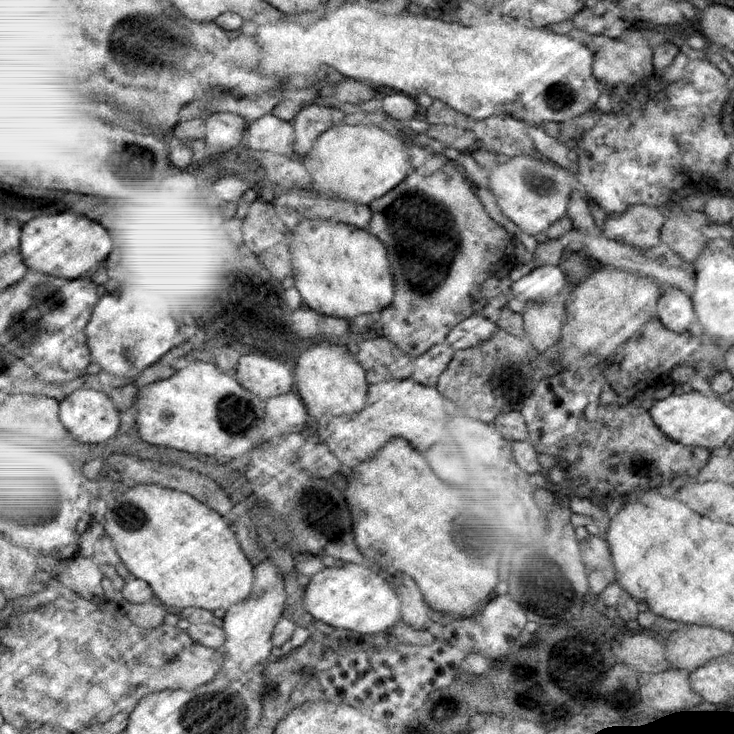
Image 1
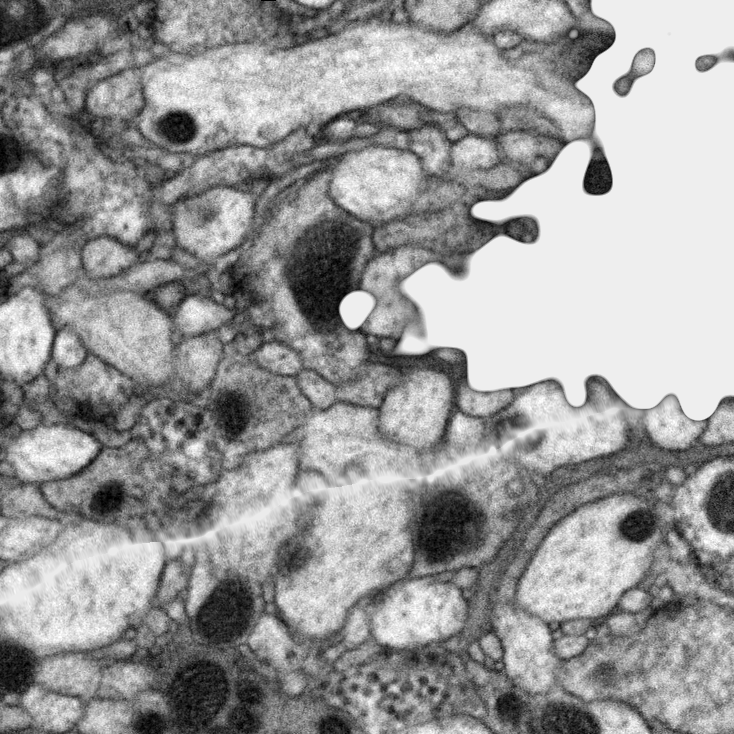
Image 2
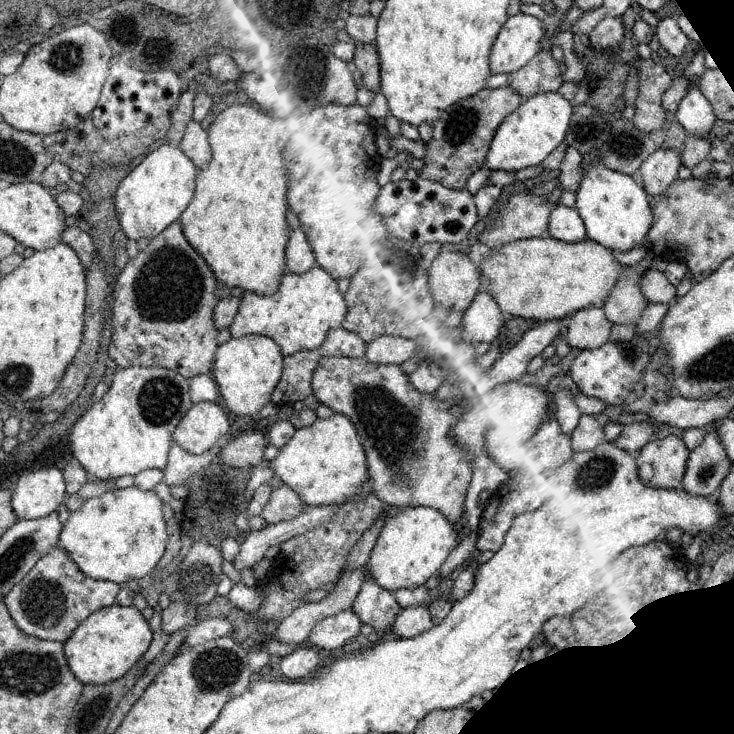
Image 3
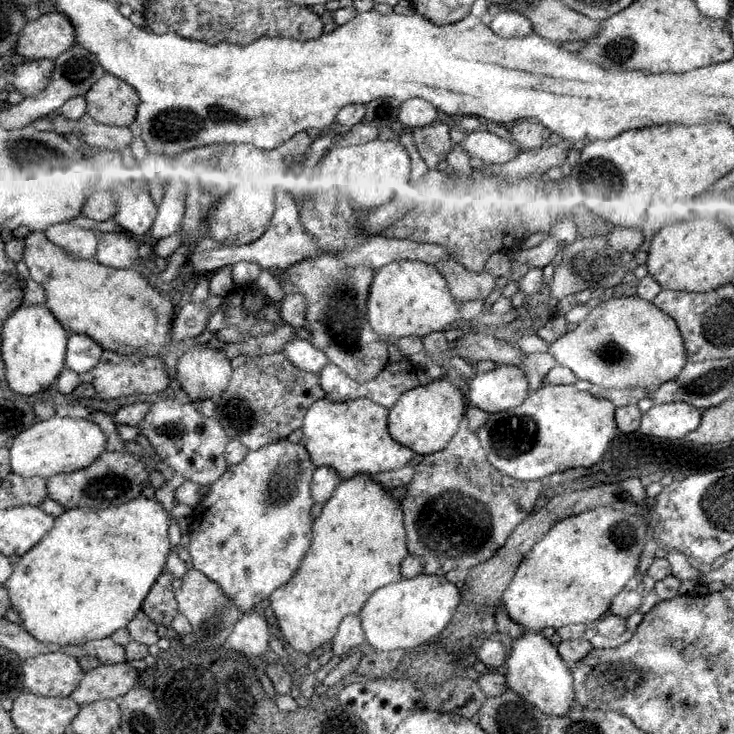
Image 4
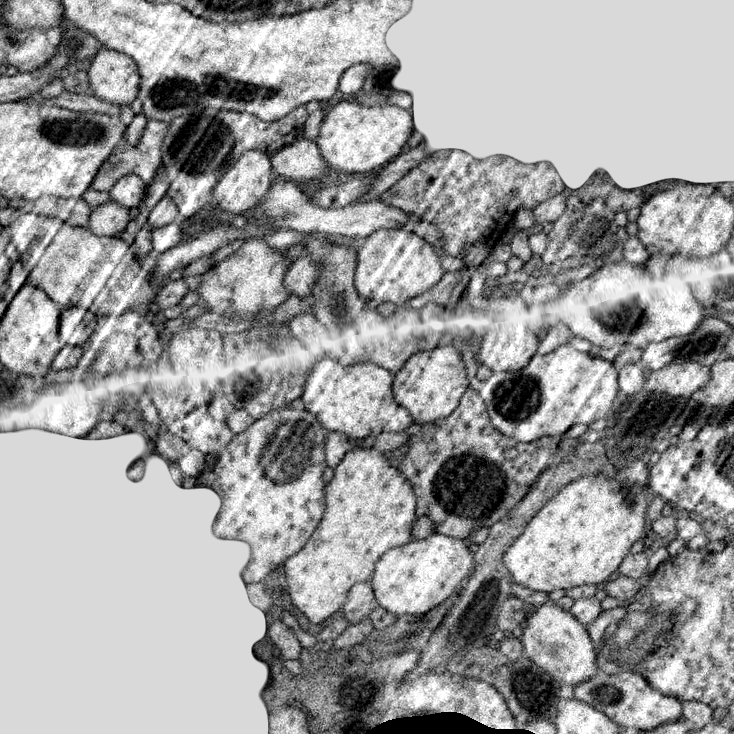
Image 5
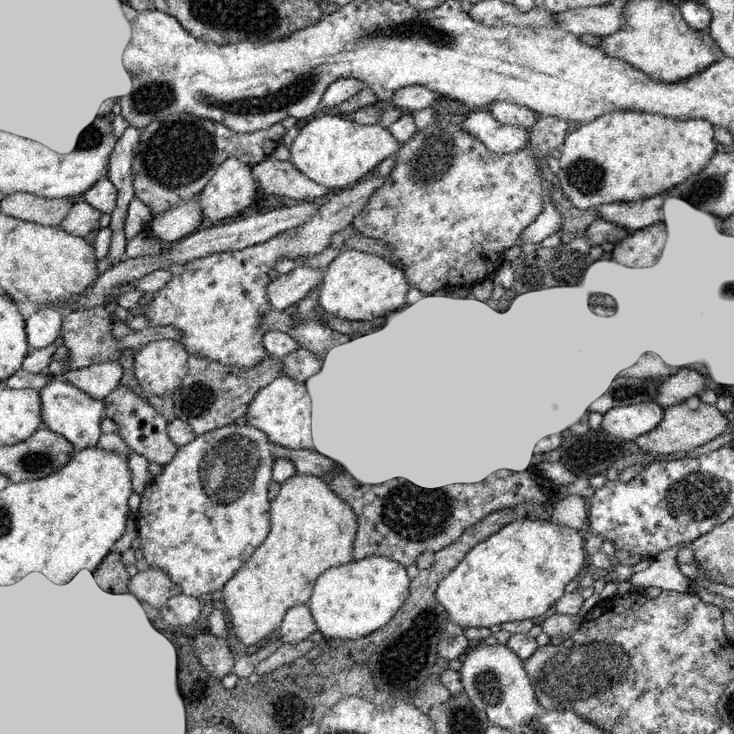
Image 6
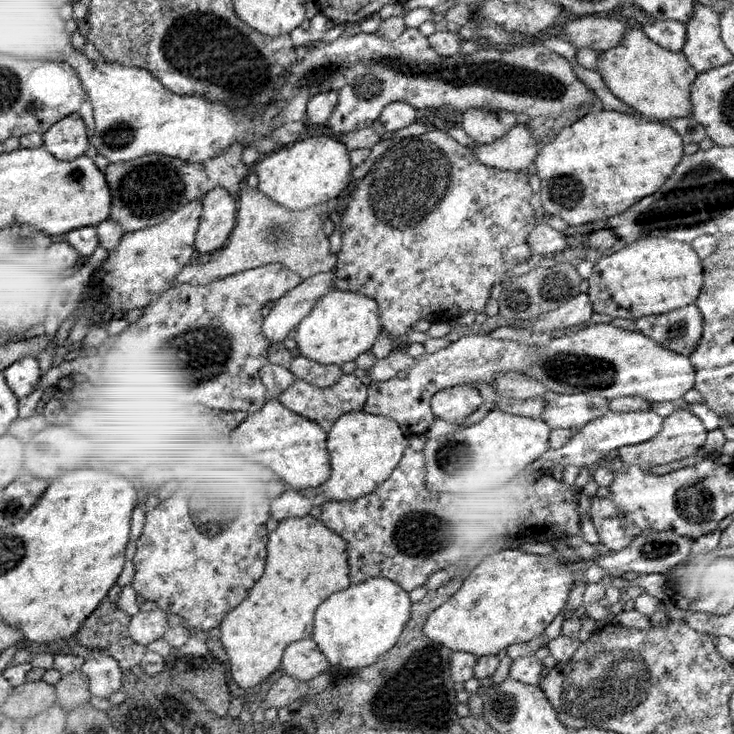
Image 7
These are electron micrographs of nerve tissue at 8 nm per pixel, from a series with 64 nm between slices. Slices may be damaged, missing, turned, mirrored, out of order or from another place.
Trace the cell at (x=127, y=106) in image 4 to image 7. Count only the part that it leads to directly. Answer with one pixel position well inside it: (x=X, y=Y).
(x=68, y=140)

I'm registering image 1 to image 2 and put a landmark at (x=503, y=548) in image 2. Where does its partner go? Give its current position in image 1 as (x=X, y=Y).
(x=267, y=534)

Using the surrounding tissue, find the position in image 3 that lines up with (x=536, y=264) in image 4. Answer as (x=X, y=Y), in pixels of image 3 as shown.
(x=237, y=554)

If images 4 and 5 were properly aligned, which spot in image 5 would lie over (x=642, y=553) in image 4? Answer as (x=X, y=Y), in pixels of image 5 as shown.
(x=654, y=513)

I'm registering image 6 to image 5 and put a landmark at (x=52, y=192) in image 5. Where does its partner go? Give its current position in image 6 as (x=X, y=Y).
(x=29, y=193)

